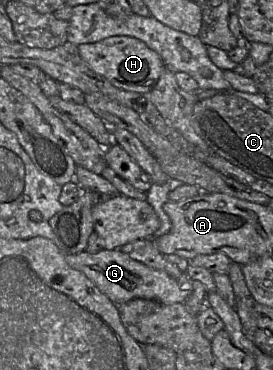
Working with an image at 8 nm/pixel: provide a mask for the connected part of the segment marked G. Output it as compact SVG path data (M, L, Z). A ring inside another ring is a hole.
M102 249L94 254L83 251L66 255L65 260L70 267L86 275L103 294L117 305L131 299L149 299L170 305L183 303L190 294L189 290L180 287L177 279L162 270L151 268L132 259L120 249Z

